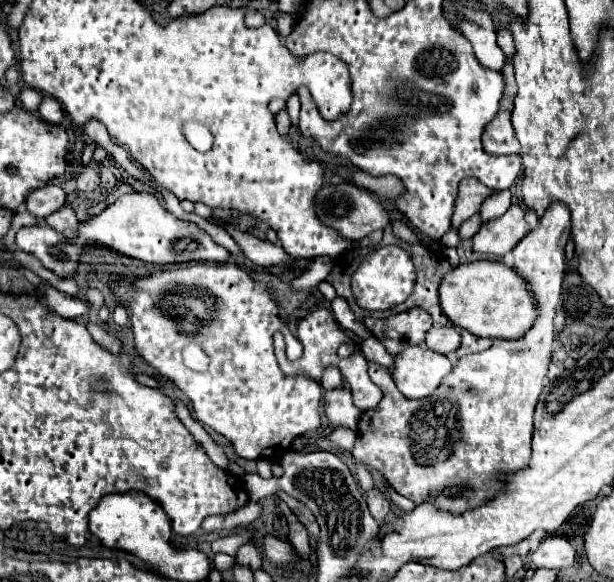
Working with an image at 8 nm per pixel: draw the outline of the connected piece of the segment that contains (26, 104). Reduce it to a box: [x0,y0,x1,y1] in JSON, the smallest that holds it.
[20,87,42,113]

